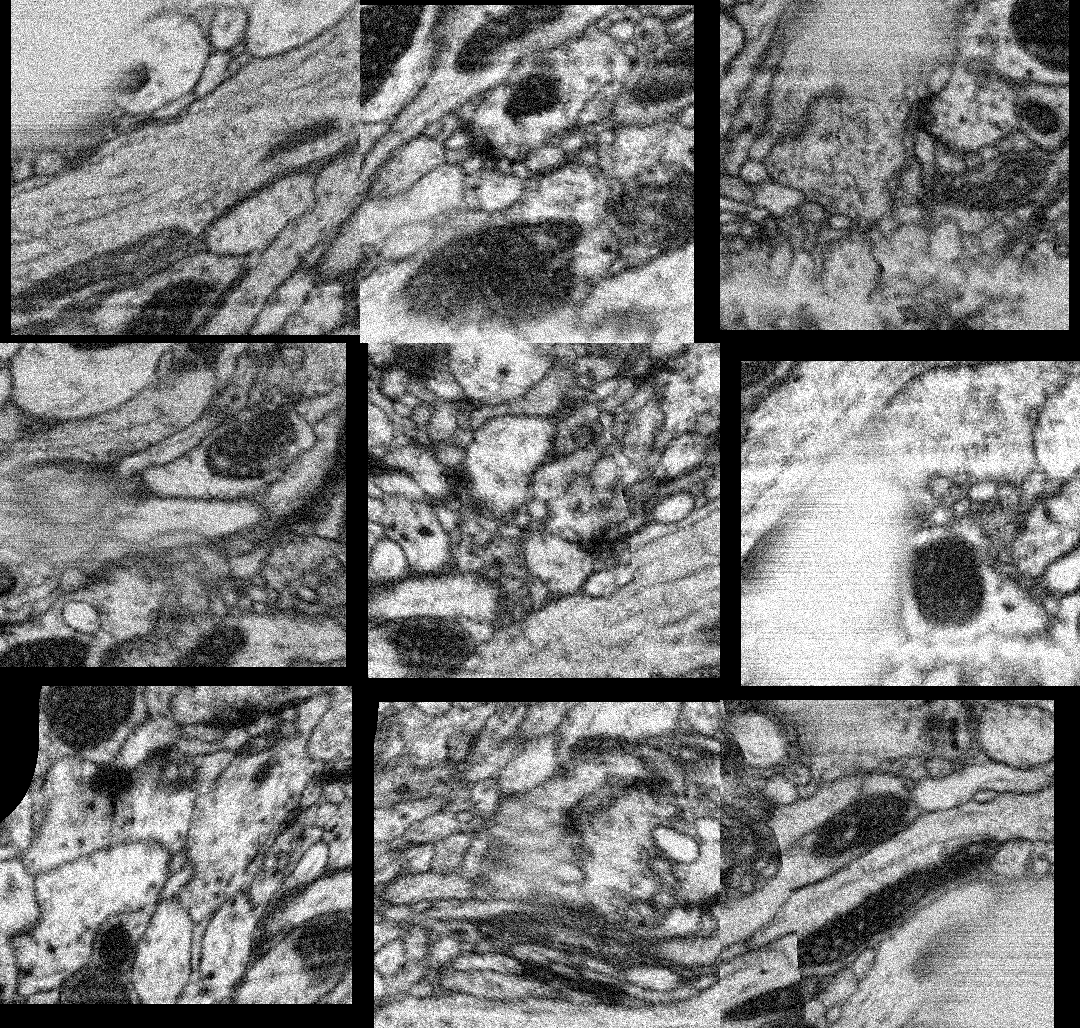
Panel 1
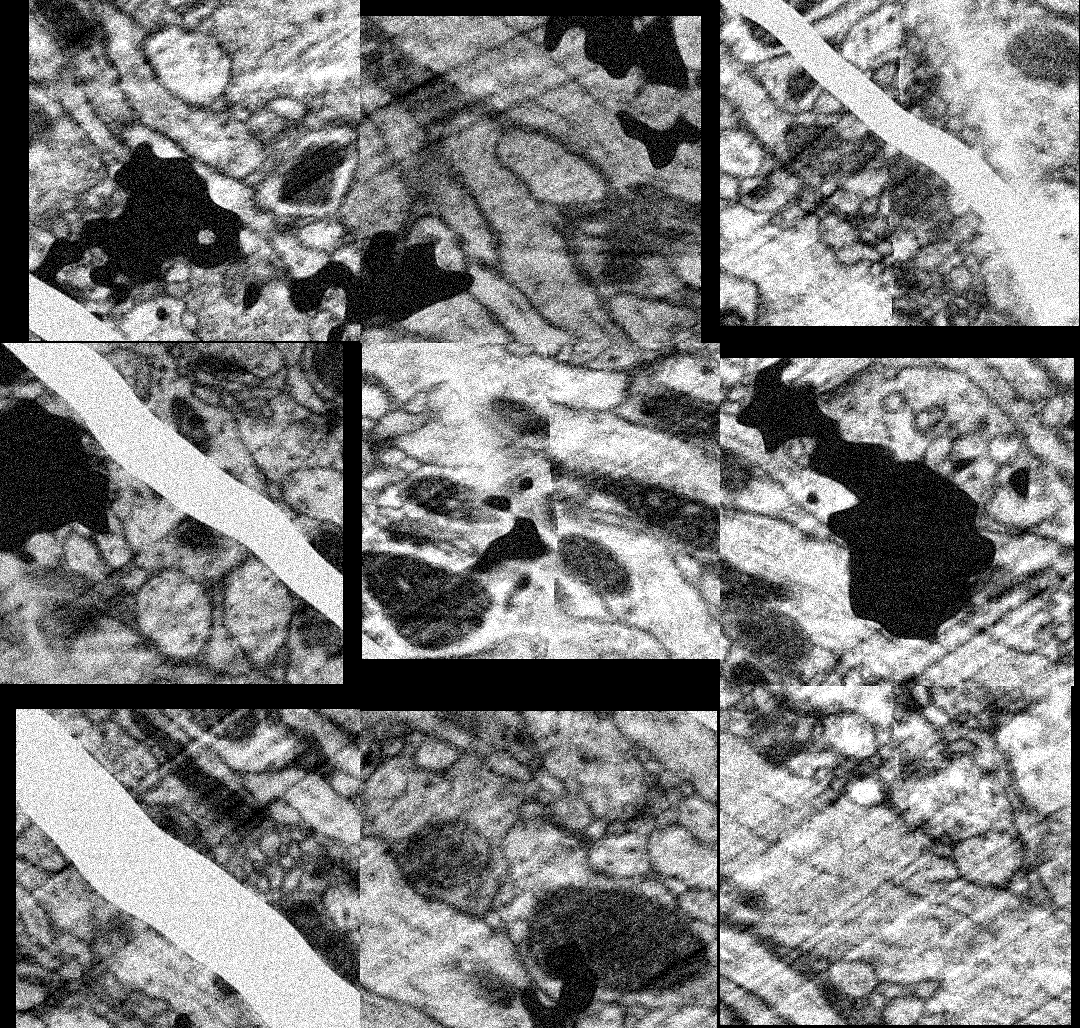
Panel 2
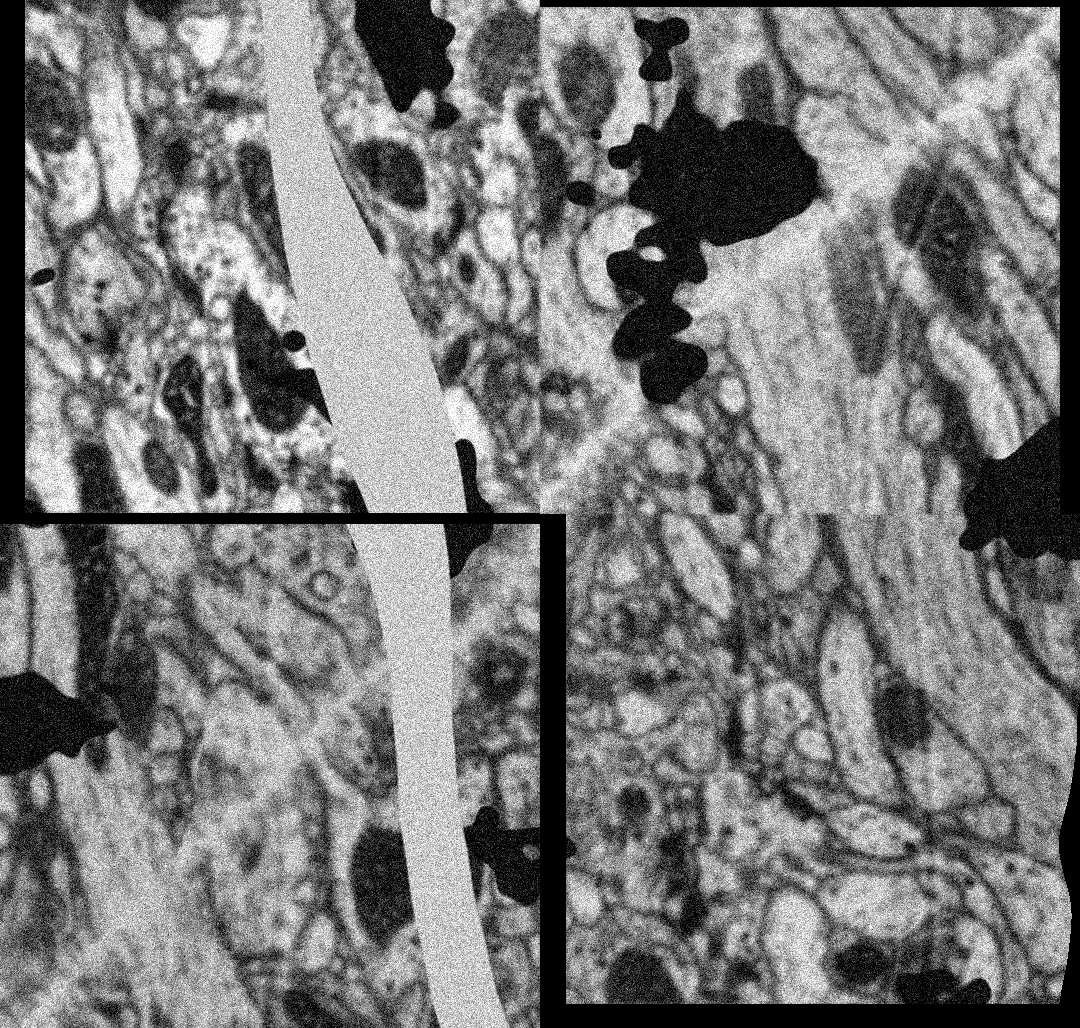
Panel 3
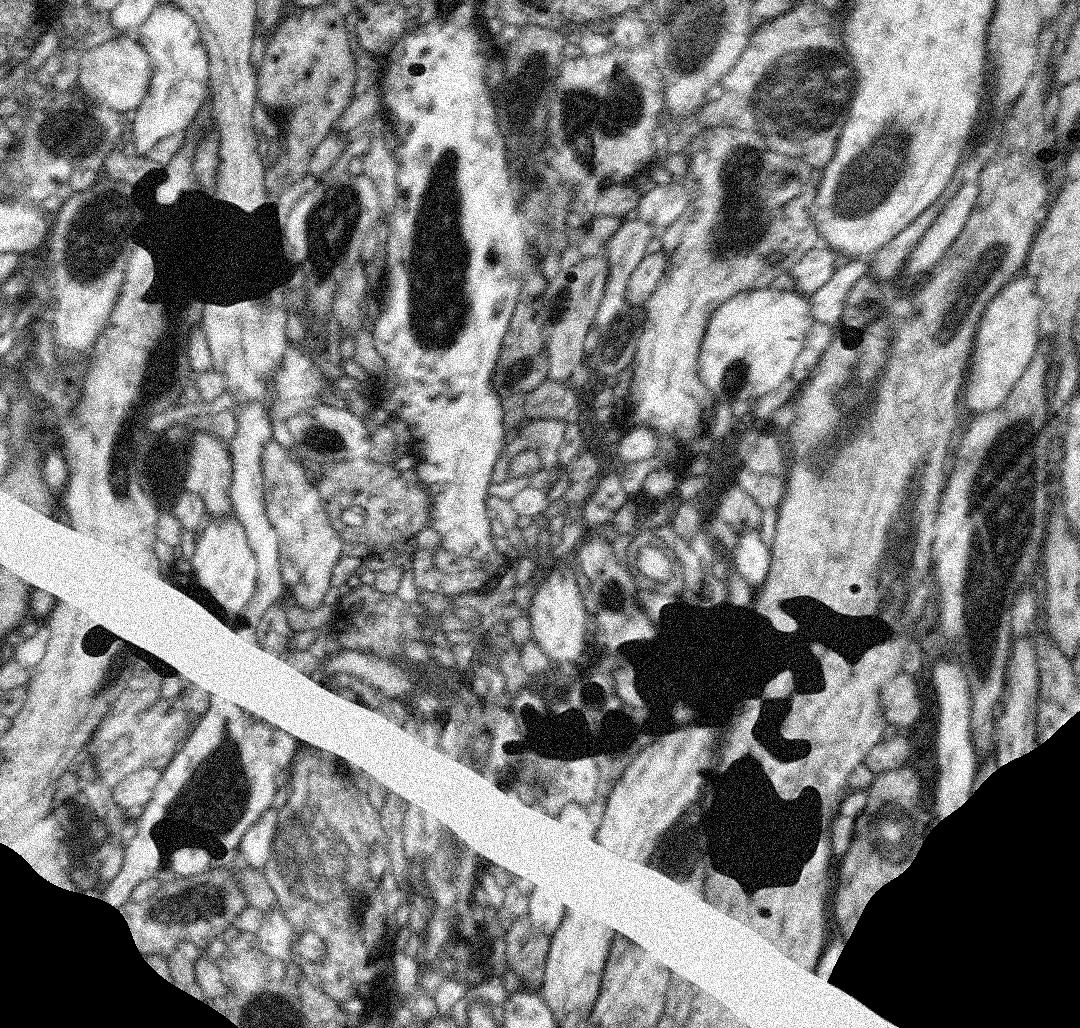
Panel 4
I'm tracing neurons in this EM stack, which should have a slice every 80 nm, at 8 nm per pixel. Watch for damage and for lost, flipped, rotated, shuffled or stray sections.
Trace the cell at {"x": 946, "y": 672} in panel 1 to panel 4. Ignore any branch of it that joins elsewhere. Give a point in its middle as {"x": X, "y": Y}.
{"x": 275, "y": 940}

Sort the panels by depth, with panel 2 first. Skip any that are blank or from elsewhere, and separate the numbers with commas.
2, 1, 3, 4

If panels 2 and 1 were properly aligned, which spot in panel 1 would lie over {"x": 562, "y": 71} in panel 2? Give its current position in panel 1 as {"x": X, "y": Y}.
{"x": 273, "y": 113}

